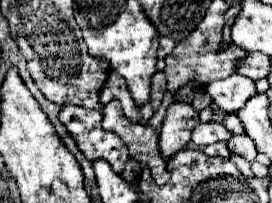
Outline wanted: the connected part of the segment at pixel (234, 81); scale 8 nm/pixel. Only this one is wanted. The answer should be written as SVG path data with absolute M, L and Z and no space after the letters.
M234 73L226 79L208 83L206 93L222 111L238 111L238 107L242 107L246 99L250 99L250 95L256 93L256 87L252 79L246 79L244 75Z

